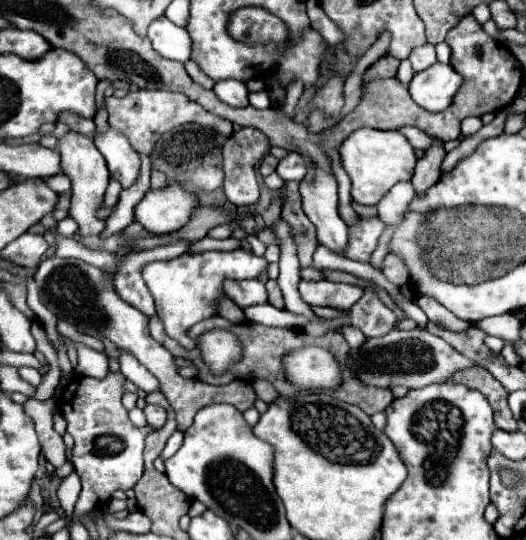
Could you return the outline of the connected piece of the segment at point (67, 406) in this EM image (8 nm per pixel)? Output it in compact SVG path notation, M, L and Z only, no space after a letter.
M108 373L104 379L94 377L76 377L70 385L64 385L60 397L60 409L64 419L68 421L68 433L74 437L72 447L72 465L82 481L80 499L76 503L74 515L82 513L106 503L114 491L128 491L136 485L136 481L144 473L144 439L150 427L136 429L128 419L128 411L122 405L122 373Z

